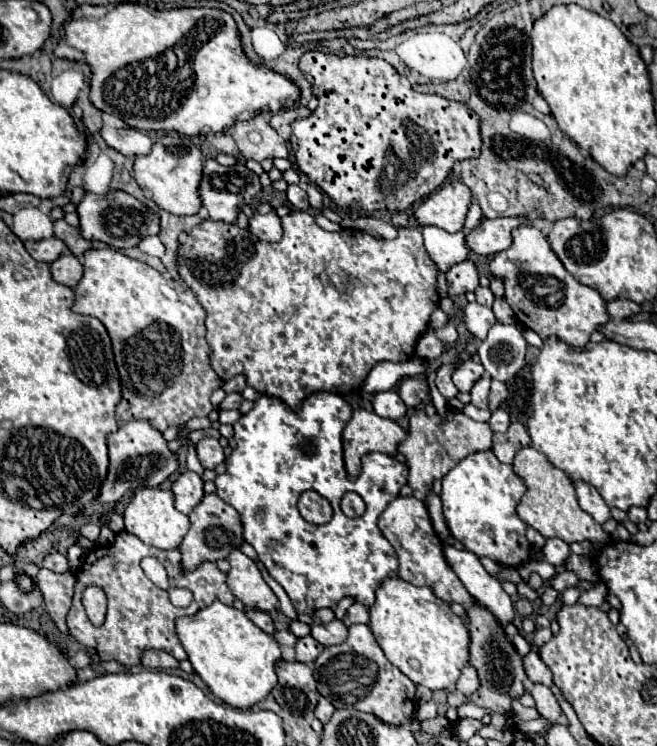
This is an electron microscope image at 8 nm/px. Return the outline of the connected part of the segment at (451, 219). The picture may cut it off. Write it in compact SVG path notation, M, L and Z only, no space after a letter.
M449 182L427 196L415 210L419 224L437 226L447 232L463 230L471 206L471 190L463 182Z

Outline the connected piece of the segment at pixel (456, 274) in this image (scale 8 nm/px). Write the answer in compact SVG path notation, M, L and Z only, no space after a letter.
M463 260L455 264L451 270L447 270L445 276L447 276L451 296L473 292L479 286L479 272L471 260Z

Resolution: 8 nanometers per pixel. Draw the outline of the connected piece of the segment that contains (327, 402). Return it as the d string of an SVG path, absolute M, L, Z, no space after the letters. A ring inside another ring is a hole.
M315 392L307 396L299 412L287 408L287 404L281 402L279 398L263 394L255 402L255 408L235 422L233 428L235 428L237 448L227 458L225 474L215 478L217 496L241 514L241 522L245 528L245 542L255 548L267 572L283 586L297 614L311 616L313 610L335 608L343 596L355 596L357 602L365 606L373 606L375 590L381 586L381 582L385 578L397 576L397 568L399 568L397 554L393 546L387 542L387 538L381 534L377 526L377 518L387 508L387 504L393 498L397 498L401 486L407 482L409 470L395 458L373 452L373 454L363 456L359 484L349 482L347 472L345 472L345 462L343 462L341 432L345 424L351 420L351 414L353 414L351 404L331 392ZM305 444L311 444L311 454L305 452ZM305 490L315 490L331 502L335 514L329 524L325 526L305 524L305 520L301 518L297 510L299 494ZM345 492L359 492L359 496L365 502L363 516L347 518L341 512L339 502Z

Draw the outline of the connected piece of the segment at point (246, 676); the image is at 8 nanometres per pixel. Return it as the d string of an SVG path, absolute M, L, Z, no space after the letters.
M213 602L193 616L179 618L177 634L195 672L225 704L235 708L251 708L275 688L275 664L281 660L279 644L271 634L257 628L243 610L223 602Z

